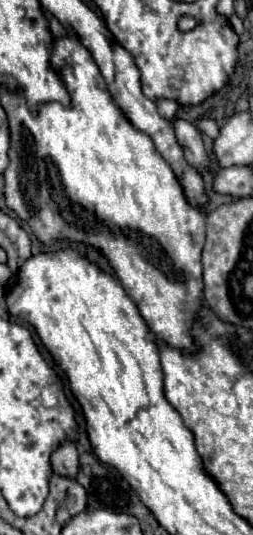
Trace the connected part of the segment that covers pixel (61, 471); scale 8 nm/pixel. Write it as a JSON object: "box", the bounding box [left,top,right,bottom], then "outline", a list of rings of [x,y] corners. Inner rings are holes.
{"box":[51,443,79,479],"outline":[[[63,443],[51,457],[53,471],[59,477],[71,477],[75,479],[79,473],[79,455],[75,449],[75,443]]]}

